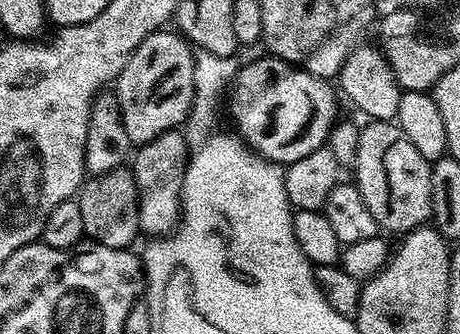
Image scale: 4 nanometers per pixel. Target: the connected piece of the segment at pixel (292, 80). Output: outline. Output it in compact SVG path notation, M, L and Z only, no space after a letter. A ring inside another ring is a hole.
M263 57L245 61L232 79L226 95L227 117L232 117L235 133L255 154L281 164L302 160L326 145L328 133L338 121L337 87L280 58Z

